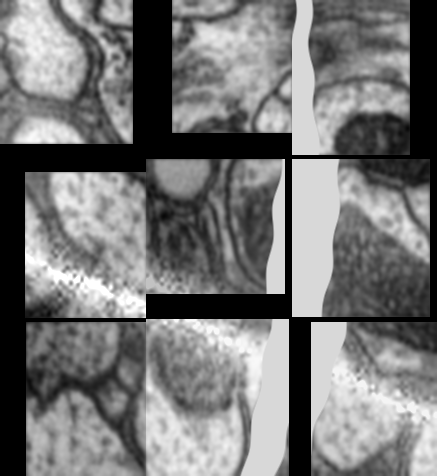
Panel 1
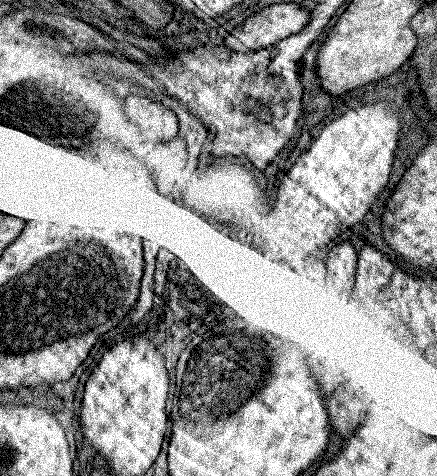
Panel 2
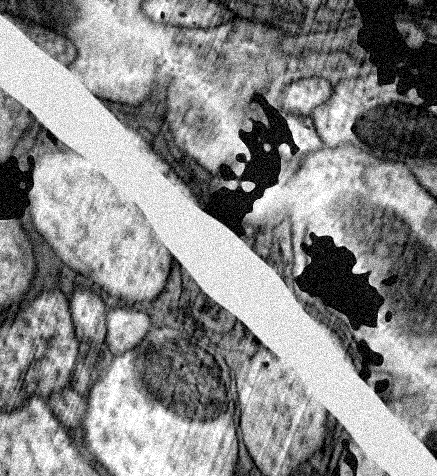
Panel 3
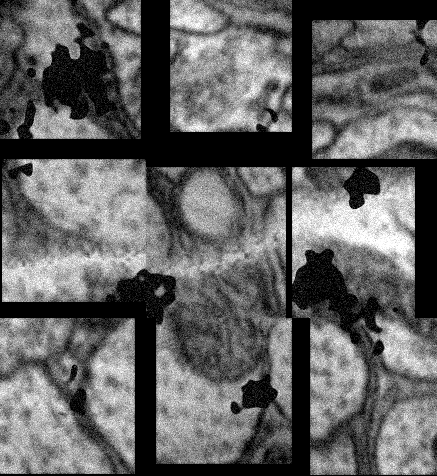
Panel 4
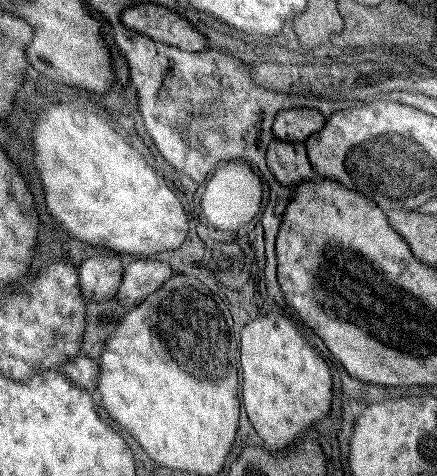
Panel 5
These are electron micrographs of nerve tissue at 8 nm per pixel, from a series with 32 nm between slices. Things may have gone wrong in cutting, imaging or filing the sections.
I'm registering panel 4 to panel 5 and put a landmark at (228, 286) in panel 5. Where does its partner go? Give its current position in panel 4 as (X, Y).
(236, 302)

